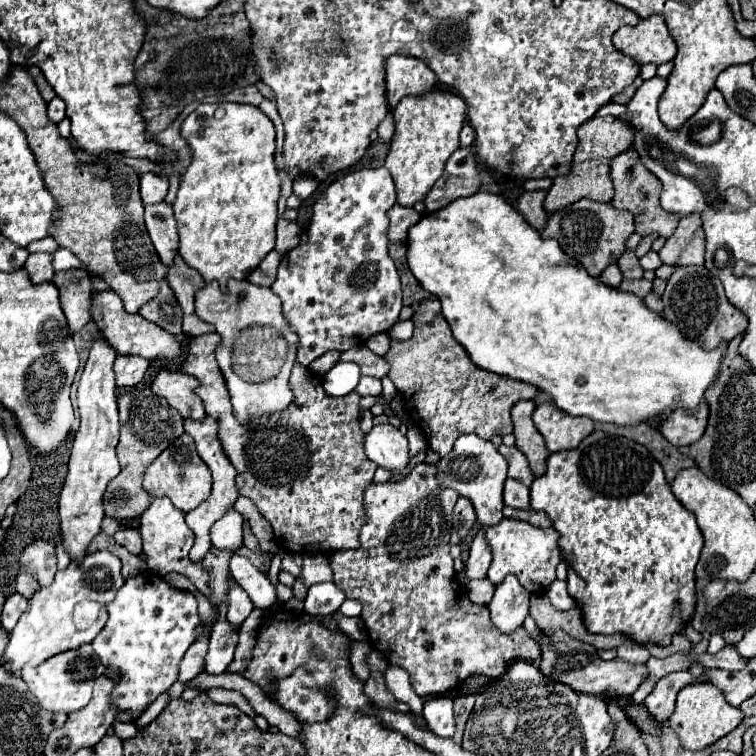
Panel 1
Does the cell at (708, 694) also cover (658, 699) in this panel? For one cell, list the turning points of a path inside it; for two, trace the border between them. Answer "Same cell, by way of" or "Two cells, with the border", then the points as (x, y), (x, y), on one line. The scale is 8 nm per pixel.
Two cells, with the border (667, 722), (670, 718), (670, 715), (672, 715), (672, 713), (674, 712), (678, 693), (684, 687), (686, 687), (686, 685), (707, 680)

